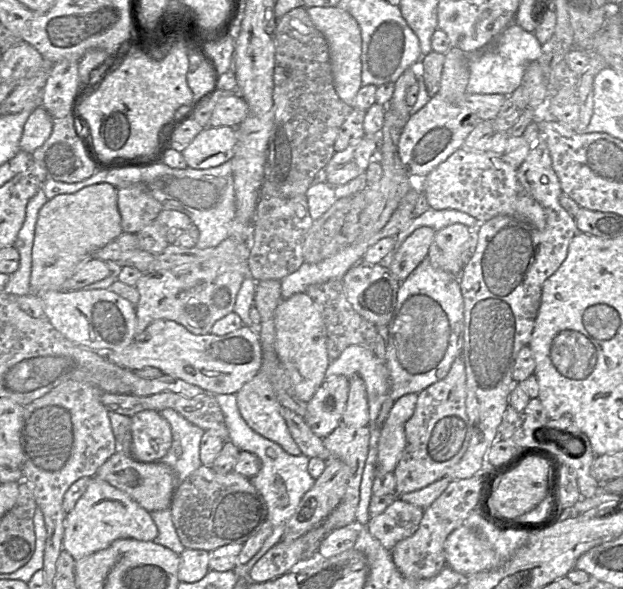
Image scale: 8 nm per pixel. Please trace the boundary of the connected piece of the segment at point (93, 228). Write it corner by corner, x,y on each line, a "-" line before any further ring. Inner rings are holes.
111,184
91,185
73,194
58,195
48,200
39,211
36,222
29,294
41,294
49,290
61,291
63,283
81,263
92,257
95,250
114,241
122,233
117,189

